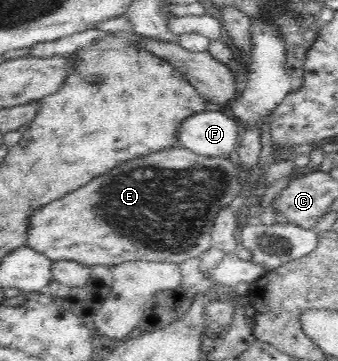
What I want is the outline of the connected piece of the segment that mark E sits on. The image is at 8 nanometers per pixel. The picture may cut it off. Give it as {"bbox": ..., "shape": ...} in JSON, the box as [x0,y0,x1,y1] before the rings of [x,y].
{"bbox":[25,148,243,267],"shape":[[[163,148],[159,152],[127,160],[103,176],[93,178],[83,188],[77,188],[75,192],[35,210],[27,220],[25,245],[54,263],[71,261],[88,267],[114,267],[131,260],[151,260],[183,264],[211,248],[211,229],[216,212],[230,204],[242,190],[243,180],[237,164],[229,159],[203,157],[183,148]]]}

